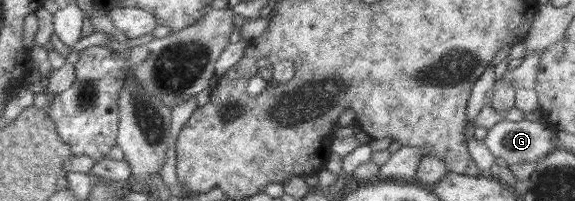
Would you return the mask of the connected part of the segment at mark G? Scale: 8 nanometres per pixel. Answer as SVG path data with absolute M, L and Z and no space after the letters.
M503 119L488 129L482 141L495 158L502 158L509 168L522 162L540 161L555 150L551 133L545 120Z

